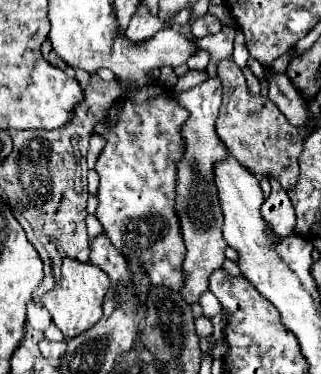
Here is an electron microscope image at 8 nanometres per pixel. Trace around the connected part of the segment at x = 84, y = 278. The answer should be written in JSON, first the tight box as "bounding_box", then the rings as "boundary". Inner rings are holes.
{"bounding_box":[41,258,109,338],"boundary":[[[67,258],[63,260],[63,268],[61,268],[61,286],[59,288],[53,288],[49,292],[45,292],[41,296],[41,302],[43,306],[49,310],[55,326],[67,336],[67,338],[73,338],[81,332],[85,332],[87,328],[91,328],[103,314],[103,300],[105,300],[105,294],[109,292],[109,276],[93,266],[93,264],[81,264],[73,258]]]}

